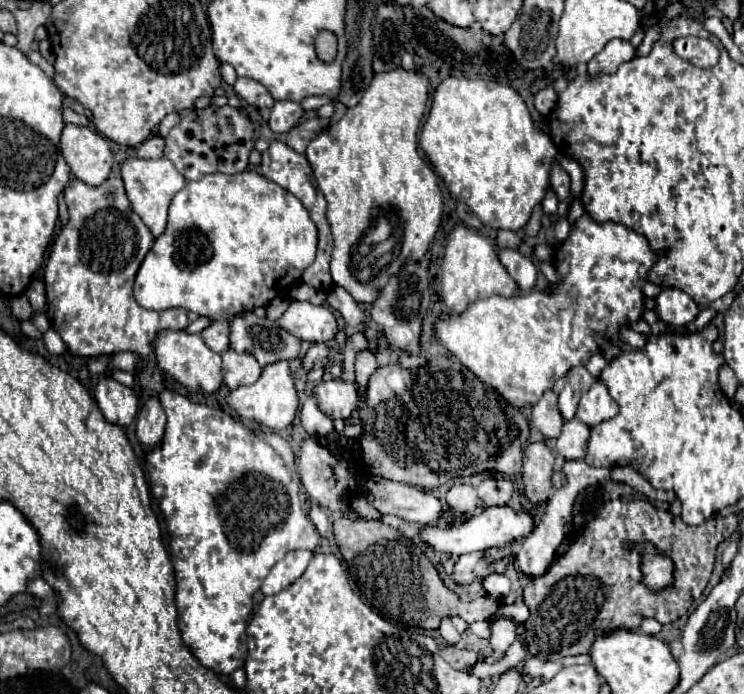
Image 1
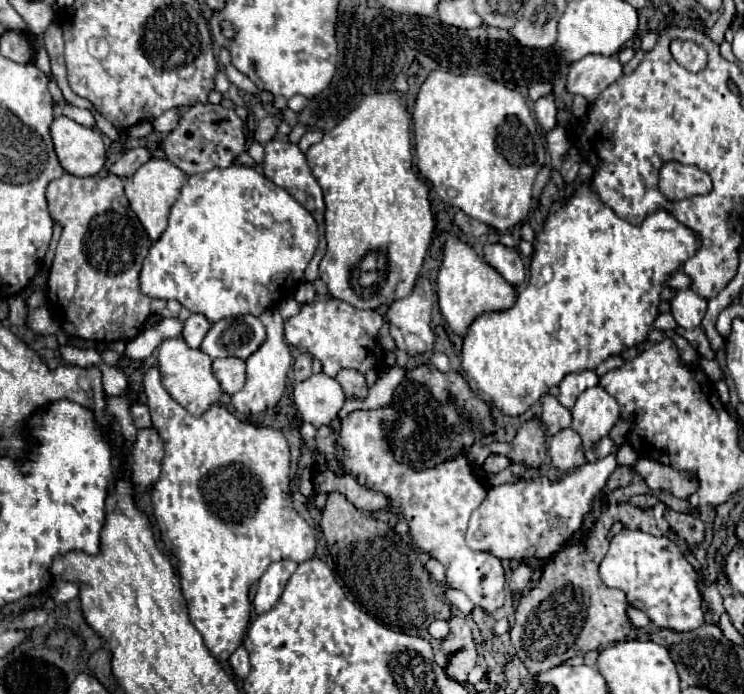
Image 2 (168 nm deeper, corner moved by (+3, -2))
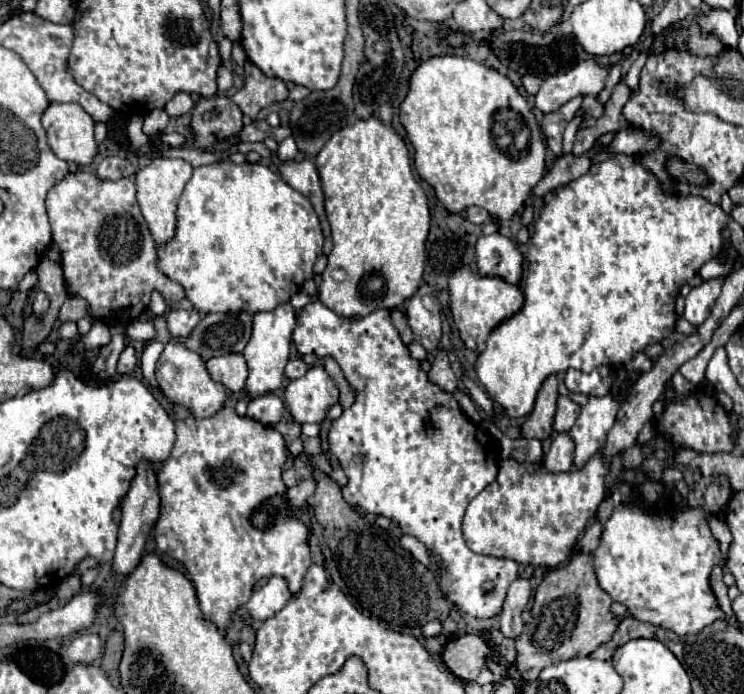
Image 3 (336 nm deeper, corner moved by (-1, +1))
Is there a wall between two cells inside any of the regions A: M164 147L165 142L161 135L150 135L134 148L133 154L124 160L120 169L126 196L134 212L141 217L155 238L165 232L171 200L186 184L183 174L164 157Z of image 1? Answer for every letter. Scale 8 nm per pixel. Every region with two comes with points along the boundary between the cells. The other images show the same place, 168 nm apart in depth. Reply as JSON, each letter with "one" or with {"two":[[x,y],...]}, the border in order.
{"A":{"two":[[132,155],[144,158],[163,157]]}}

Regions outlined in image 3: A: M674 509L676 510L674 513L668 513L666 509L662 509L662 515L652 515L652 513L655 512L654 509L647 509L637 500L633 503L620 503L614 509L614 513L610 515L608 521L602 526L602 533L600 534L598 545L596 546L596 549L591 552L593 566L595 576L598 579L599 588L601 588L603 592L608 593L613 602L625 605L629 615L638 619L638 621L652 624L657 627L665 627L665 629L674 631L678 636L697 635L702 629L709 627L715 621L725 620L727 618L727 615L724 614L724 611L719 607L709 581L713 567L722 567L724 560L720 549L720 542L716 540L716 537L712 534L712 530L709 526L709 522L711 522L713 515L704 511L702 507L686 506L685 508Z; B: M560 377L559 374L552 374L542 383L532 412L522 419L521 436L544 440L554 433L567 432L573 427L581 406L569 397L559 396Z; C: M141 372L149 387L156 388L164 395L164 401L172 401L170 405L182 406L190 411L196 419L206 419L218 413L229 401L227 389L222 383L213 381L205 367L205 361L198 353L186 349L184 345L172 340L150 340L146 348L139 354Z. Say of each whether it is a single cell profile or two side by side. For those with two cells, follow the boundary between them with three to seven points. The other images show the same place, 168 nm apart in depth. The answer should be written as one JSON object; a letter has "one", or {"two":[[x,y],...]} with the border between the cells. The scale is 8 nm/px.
{"A":"one","B":{"two":[[559,396],[552,423],[554,432]]},"C":{"two":[[165,342],[155,363],[154,375],[157,386]]}}

